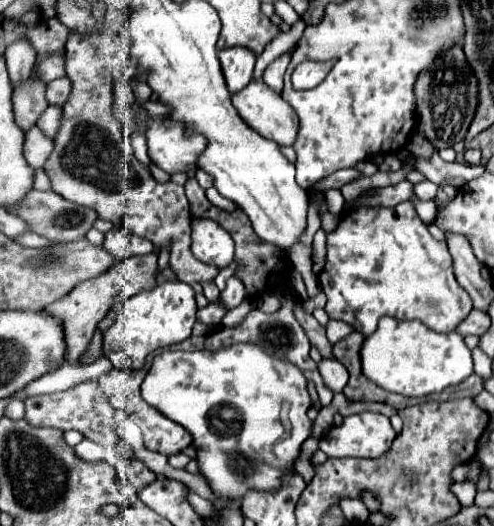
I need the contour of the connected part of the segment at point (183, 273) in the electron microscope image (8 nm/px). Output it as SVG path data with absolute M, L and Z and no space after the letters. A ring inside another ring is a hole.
M69 31L65 67L71 79L71 93L63 105L61 129L53 139L55 149L45 163L53 191L67 201L95 209L103 221L113 221L113 217L121 223L125 221L129 231L149 239L157 249L169 247L169 265L179 281L191 285L213 281L219 275L219 267L199 263L189 251L191 213L185 189L153 179L151 171L133 155L133 147L111 111L115 101L113 79L115 72L122 72L122 66L111 69L103 65L103 31L91 35Z

